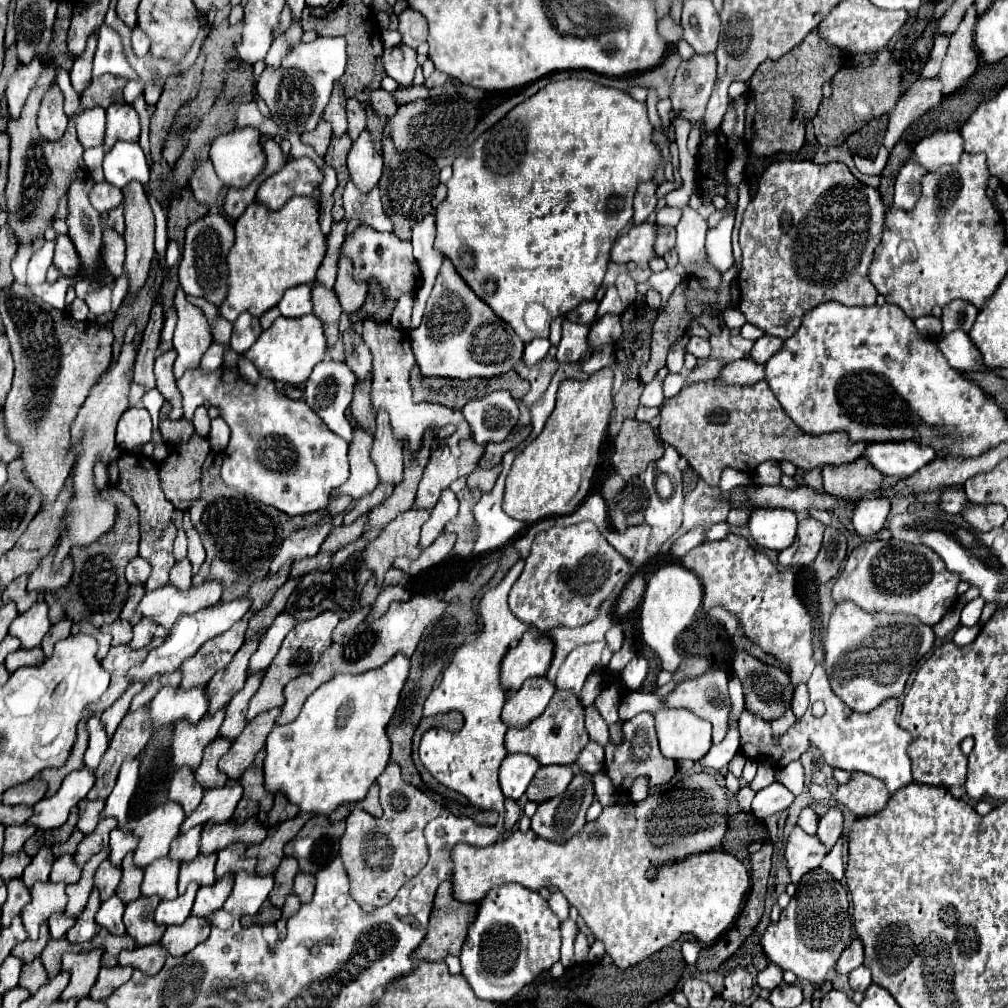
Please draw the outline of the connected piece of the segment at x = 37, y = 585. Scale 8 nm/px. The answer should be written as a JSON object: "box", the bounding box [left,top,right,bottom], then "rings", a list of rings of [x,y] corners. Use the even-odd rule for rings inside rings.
{"box":[28,546,72,590],"rings":[[[56,546],[50,550],[48,556],[44,556],[38,564],[38,568],[30,574],[28,580],[28,590],[58,590],[60,586],[66,586],[72,576],[72,556],[66,556],[62,566],[58,570],[52,570],[52,560],[54,560]]]}

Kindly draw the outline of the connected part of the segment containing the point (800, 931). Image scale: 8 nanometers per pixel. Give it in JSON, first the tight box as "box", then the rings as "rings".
{"box":[762,868,852,984],"rings":[[[822,868],[808,872],[796,886],[796,894],[782,910],[778,922],[770,922],[762,934],[762,950],[766,958],[782,970],[792,970],[800,980],[822,984],[836,966],[846,940],[852,938],[848,914],[848,896],[844,886]]]}

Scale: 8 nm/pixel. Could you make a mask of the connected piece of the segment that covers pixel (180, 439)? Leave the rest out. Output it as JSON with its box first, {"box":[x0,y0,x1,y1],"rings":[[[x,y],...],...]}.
{"box":[160,402,194,446],"rings":[[[164,402],[162,412],[160,412],[160,432],[164,438],[164,444],[168,446],[178,446],[178,444],[186,444],[190,440],[190,436],[194,434],[194,426],[192,422],[188,422],[186,418],[180,418],[178,422],[172,422],[168,418],[170,414],[170,402]]]}

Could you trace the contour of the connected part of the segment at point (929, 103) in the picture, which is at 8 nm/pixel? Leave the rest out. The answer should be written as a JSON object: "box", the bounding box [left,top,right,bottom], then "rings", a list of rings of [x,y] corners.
{"box":[884,78,942,150],"rings":[[[932,78],[932,80],[916,80],[910,86],[910,90],[902,94],[896,108],[890,112],[888,130],[884,136],[884,146],[888,150],[896,146],[896,142],[902,138],[904,130],[912,122],[916,122],[922,114],[926,114],[940,102],[942,98],[940,90],[942,90],[942,84],[938,84],[938,80]]]}

